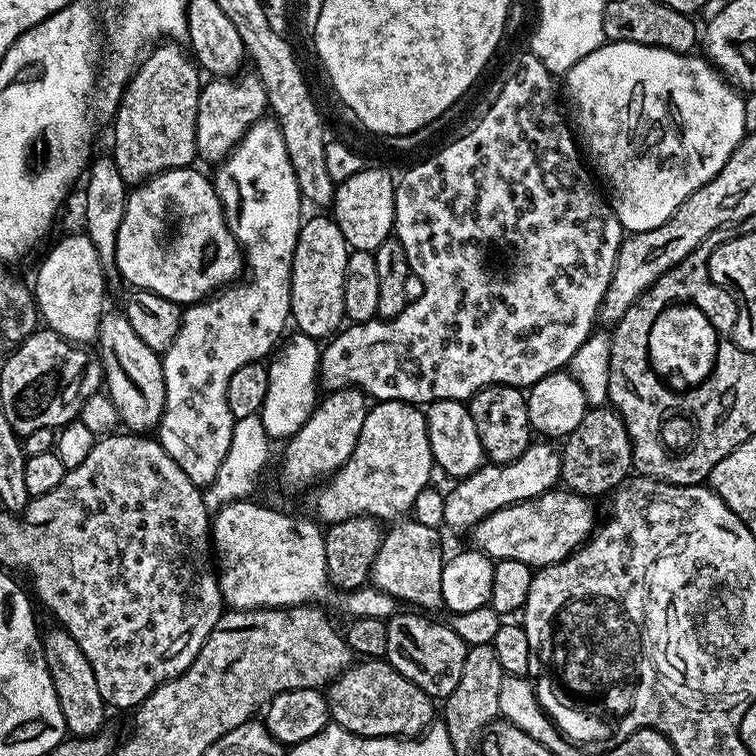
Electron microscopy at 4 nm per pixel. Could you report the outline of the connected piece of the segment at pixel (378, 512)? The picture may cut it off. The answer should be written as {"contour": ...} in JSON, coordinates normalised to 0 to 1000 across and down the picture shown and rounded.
{"contour":[[[532,529],[493,533],[462,608],[423,640],[417,687],[440,693],[468,683],[489,683],[503,690],[522,689],[544,679],[540,676],[545,665],[565,643],[571,624],[574,610],[566,583],[565,549],[552,536]]]}

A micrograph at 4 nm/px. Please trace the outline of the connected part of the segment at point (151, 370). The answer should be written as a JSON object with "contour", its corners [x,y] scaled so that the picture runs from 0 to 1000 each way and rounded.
{"contour":[[[156,410],[139,411],[132,422],[132,440],[128,444],[132,455],[130,475],[135,483],[135,508],[143,513],[143,524],[175,574],[196,574],[210,562],[220,537],[220,505],[217,504],[217,479],[213,467],[205,466],[183,447],[173,435],[165,414]]]}

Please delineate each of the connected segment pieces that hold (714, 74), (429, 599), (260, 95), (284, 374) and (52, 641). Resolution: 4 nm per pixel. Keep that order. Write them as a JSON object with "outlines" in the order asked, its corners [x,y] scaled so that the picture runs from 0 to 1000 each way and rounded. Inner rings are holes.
{"outlines":[[[[800,56],[794,60],[791,66],[775,71],[775,77],[766,79],[745,102],[745,120],[746,116],[751,120],[751,132],[762,142],[759,175],[765,181],[765,194],[775,208],[776,216],[786,224],[787,231],[795,239],[799,237],[810,247],[807,269],[810,276],[815,280],[820,300],[827,308],[853,307],[854,304],[865,304],[865,299],[876,299],[876,294],[881,294],[881,288],[886,288],[892,283],[892,278],[897,278],[897,272],[902,272],[902,267],[907,267],[907,262],[913,262],[913,257],[918,257],[918,251],[923,251],[930,243],[939,241],[939,235],[944,235],[950,230],[950,225],[955,225],[955,220],[960,220],[966,204],[971,204],[971,198],[976,194],[979,187],[984,184],[987,171],[991,168],[991,165],[988,167],[989,159],[984,153],[951,153],[947,149],[955,147],[956,143],[976,142],[979,131],[981,131],[980,123],[964,115],[955,104],[954,97],[937,82],[931,82],[931,86],[927,87],[926,107],[921,107],[919,93],[910,90],[910,78],[909,73],[896,71],[880,63],[861,63],[839,56]],[[921,120],[937,123],[933,127],[894,127],[894,122]]],[[[545,685],[520,692],[515,697],[520,698],[507,705],[503,726],[492,745],[491,776],[522,788],[525,795],[541,794],[545,798],[541,800],[556,807],[586,806],[585,754],[589,737],[582,735],[582,709],[569,694],[540,687]]],[[[336,95],[321,97],[313,108],[303,102],[282,102],[266,115],[262,132],[262,161],[258,163],[261,208],[291,216],[307,201],[325,172],[343,160],[356,144],[349,110]]],[[[388,438],[385,443],[386,450],[377,448],[373,459],[358,472],[353,483],[356,516],[352,517],[352,526],[343,549],[347,562],[360,579],[366,577],[382,579],[390,575],[410,553],[421,533],[418,519],[421,520],[425,456],[394,438]]],[[[74,828],[71,833],[60,835],[56,841],[57,865],[62,885],[66,886],[71,915],[77,919],[77,931],[82,938],[86,964],[99,975],[126,974],[138,962],[138,950],[143,944],[142,933],[131,917],[128,897],[119,876],[103,856],[103,849],[93,844],[89,835]]]]}

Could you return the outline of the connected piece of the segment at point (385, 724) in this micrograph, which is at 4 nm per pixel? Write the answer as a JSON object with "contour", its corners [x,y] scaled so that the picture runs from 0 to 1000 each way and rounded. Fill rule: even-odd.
{"contour":[[[481,870],[467,877],[431,911],[434,944],[438,956],[463,966],[475,974],[528,974],[549,976],[573,958],[579,937],[573,922],[563,918],[548,902],[542,902],[512,872]],[[478,877],[478,878],[476,878]]]}

